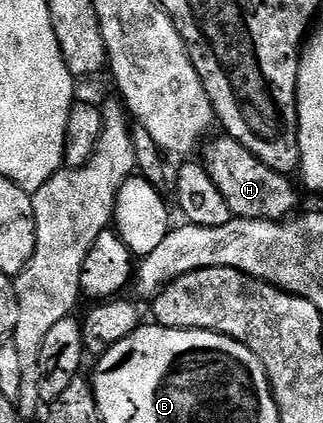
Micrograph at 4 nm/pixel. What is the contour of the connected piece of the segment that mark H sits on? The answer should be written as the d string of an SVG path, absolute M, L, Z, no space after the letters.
M226 136L215 138L201 150L201 165L209 172L209 180L217 184L217 192L225 196L232 218L282 222L296 213L299 194L288 175L269 168L257 156L248 152L237 140Z

